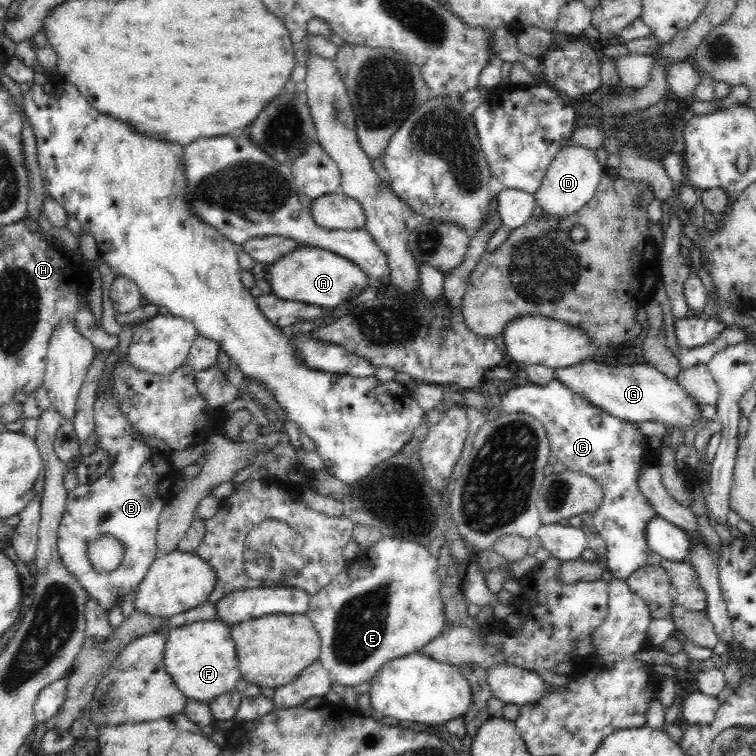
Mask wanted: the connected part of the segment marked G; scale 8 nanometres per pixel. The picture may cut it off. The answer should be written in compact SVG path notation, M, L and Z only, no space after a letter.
M601 358L585 363L582 360L554 369L556 381L568 387L574 395L590 402L593 406L604 410L617 419L628 422L660 422L669 426L688 428L696 422L701 406L696 399L690 397L678 383L668 378L655 366L644 362L636 362L632 366L615 367L614 362L607 362Z

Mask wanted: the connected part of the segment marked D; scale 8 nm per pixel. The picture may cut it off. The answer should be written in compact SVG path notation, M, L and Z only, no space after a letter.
M568 141L568 145L560 149L560 152L556 154L556 158L552 160L539 188L536 190L536 193L533 194L535 208L538 207L543 215L550 217L550 219L568 218L578 212L578 210L582 210L594 197L603 174L603 168L601 168L601 165L598 163L597 154L594 150L580 148L580 146L569 146Z

